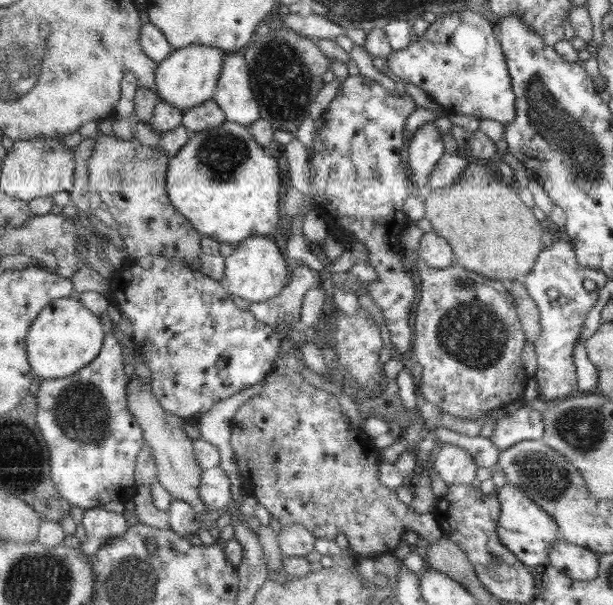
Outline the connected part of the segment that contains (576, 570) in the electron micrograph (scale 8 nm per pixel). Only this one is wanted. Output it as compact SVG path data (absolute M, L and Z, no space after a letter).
M558 538L547 551L547 563L562 575L578 581L590 581L597 576L597 554Z

